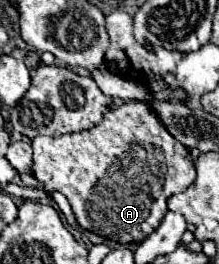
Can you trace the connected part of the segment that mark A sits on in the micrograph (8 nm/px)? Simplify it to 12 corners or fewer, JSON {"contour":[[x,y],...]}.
{"contour":[[153,102],[33,140],[83,230],[143,242],[195,182]]}

